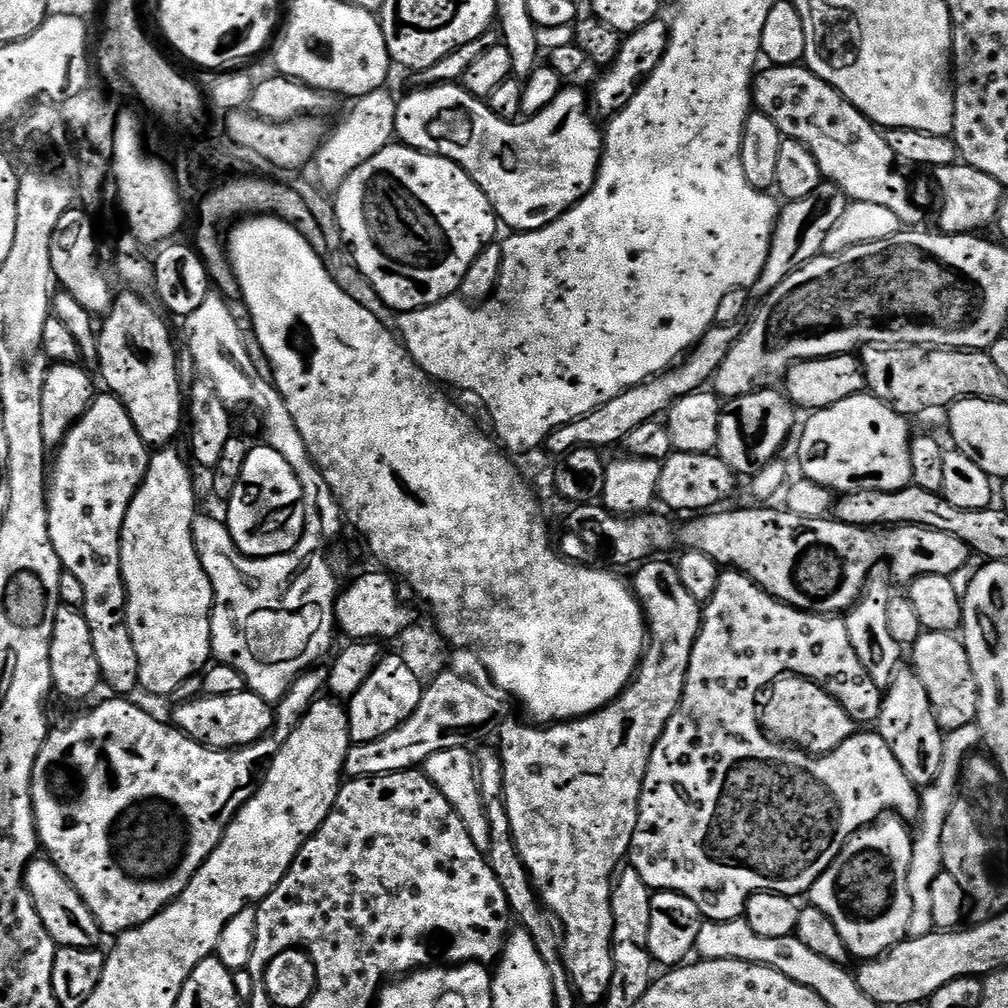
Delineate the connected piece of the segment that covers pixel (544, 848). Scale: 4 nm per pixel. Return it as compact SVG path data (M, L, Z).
M649 558L635 569L636 584L634 580L634 591L636 599L640 602L640 607L644 610L646 621L646 647L644 657L640 659L640 666L636 669L636 674L624 691L605 708L599 708L597 712L592 712L589 716L581 716L579 720L566 720L547 726L537 726L535 723L527 722L523 724L520 720L509 718L500 725L498 735L500 744L498 751L502 770L504 771L504 805L506 814L510 818L510 830L516 843L518 854L526 866L526 870L532 879L532 885L536 887L544 907L556 917L564 938L564 965L572 979L572 985L576 987L576 994L585 1005L603 1005L608 991L612 985L612 975L614 974L614 958L612 957L612 931L614 930L614 918L612 917L612 886L614 877L621 867L622 861L627 857L628 851L632 848L634 830L638 826L638 806L640 805L640 795L642 794L642 782L646 778L646 770L650 766L650 754L654 754L654 746L658 738L662 738L662 730L670 722L674 710L682 702L682 694L686 686L686 674L690 670L690 654L694 650L694 642L700 633L700 618L702 606L682 586L682 578L678 578L678 570L675 563L668 558Z

